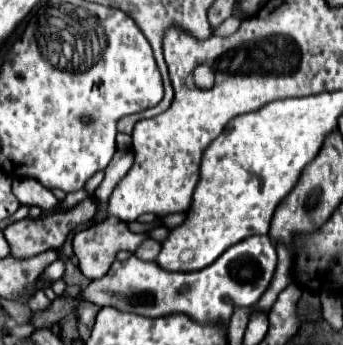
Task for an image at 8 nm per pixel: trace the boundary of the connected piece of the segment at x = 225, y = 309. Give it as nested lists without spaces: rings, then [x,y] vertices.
[[[268,235],[251,236],[235,244],[227,250],[227,254],[223,254],[223,258],[219,258],[219,262],[215,262],[203,270],[197,270],[197,272],[165,272],[155,262],[143,262],[137,256],[129,256],[125,262],[115,260],[113,266],[109,268],[109,272],[103,278],[91,280],[89,286],[85,290],[81,290],[77,298],[57,296],[45,310],[33,312],[31,324],[35,328],[49,328],[51,324],[59,324],[67,314],[71,314],[71,310],[79,308],[81,302],[91,302],[101,308],[111,306],[115,310],[133,312],[133,314],[141,314],[141,316],[165,316],[165,314],[185,312],[185,314],[193,316],[193,320],[197,320],[197,322],[221,322],[221,320],[229,320],[235,306],[251,306],[263,296],[263,292],[271,284],[275,266],[277,266],[277,252],[275,252],[275,246]]]

